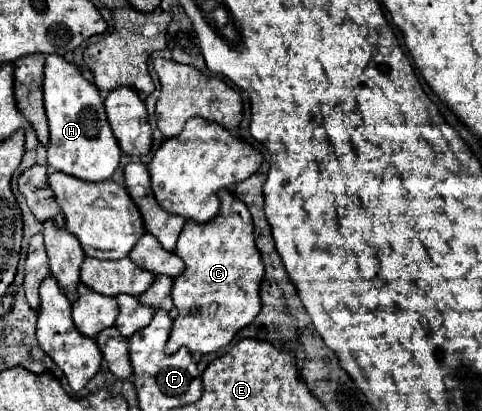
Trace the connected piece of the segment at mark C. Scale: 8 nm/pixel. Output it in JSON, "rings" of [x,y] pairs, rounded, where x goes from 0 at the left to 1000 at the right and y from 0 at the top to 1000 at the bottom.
{"rings":[[[461,462],[456,482],[461,506],[444,535],[427,545],[390,535],[369,579],[361,613],[386,652],[357,691],[357,730],[369,749],[369,774],[361,779],[340,847],[349,861],[361,861],[378,842],[398,861],[448,856],[539,759],[535,706],[548,672],[548,642],[527,594],[523,526],[477,462]]]}

